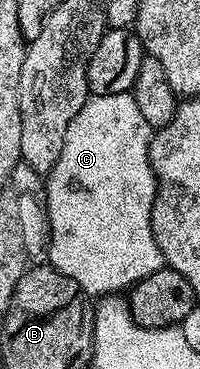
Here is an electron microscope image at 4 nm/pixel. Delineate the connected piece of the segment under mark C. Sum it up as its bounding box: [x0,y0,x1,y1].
[45,92,165,298]

